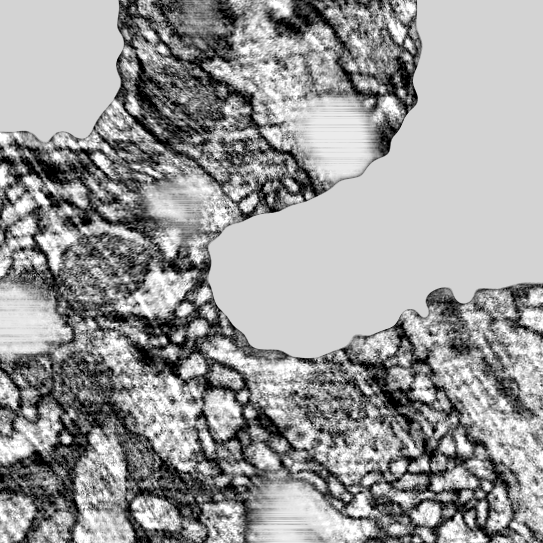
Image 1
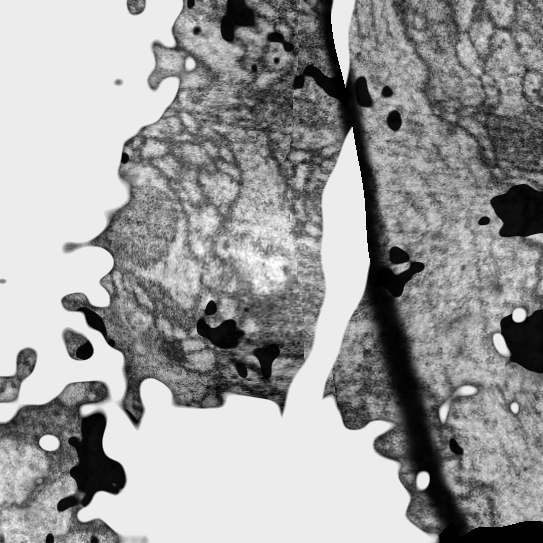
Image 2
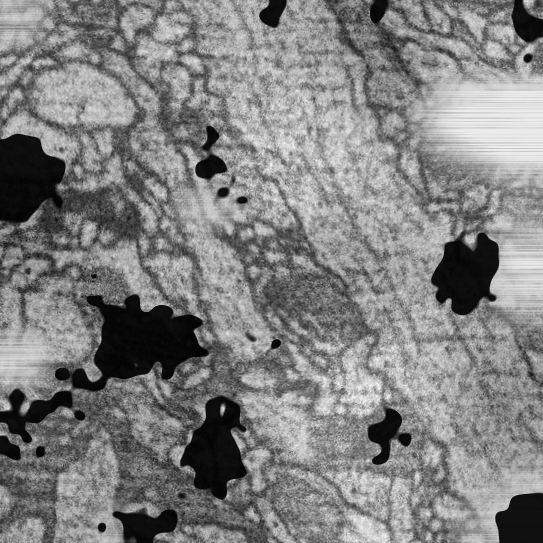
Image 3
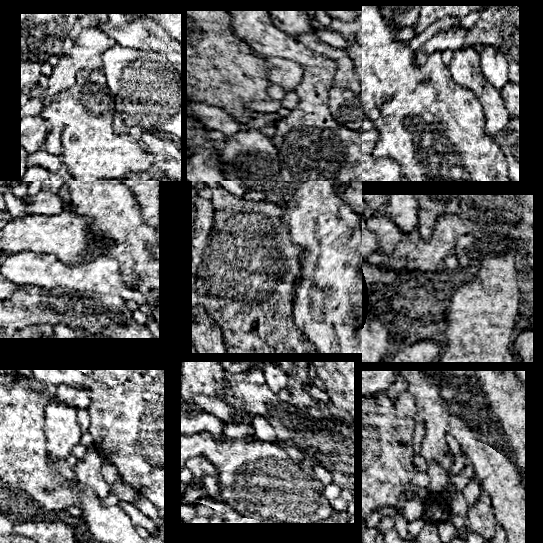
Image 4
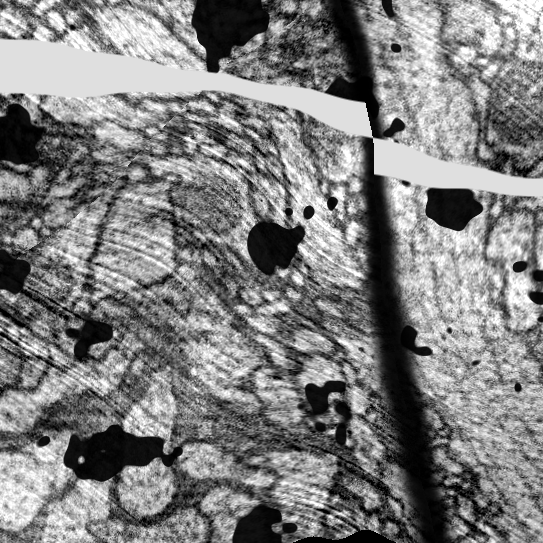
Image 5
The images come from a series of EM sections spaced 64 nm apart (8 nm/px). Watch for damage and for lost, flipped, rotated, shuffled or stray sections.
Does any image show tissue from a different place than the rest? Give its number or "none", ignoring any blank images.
none

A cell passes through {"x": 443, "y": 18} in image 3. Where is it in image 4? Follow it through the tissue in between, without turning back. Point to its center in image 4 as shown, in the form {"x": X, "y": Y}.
{"x": 288, "y": 19}

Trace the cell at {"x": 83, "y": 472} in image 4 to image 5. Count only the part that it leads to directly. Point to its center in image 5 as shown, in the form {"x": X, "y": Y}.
{"x": 362, "y": 432}

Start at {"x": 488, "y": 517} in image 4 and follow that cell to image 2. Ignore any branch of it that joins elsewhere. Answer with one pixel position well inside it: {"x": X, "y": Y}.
{"x": 471, "y": 506}

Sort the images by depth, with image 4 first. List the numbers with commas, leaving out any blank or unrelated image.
4, 1, 2, 5, 3

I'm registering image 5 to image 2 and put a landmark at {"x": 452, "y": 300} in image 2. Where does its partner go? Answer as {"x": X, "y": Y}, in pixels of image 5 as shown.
{"x": 435, "y": 334}

